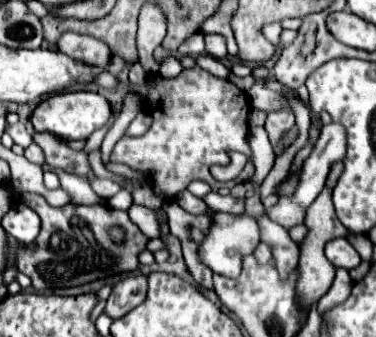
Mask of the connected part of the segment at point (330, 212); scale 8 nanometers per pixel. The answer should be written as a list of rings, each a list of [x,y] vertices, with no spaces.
[[[326,186],[322,188],[322,194],[312,202],[312,206],[308,206],[308,218],[304,218],[304,224],[308,228],[308,234],[298,244],[300,260],[298,260],[296,296],[298,296],[298,302],[300,302],[300,314],[304,318],[308,318],[308,312],[310,312],[312,304],[316,304],[328,292],[328,286],[332,286],[332,274],[336,272],[336,268],[332,264],[328,264],[328,258],[324,258],[324,246],[332,238],[346,238],[348,236],[348,230],[336,218],[336,212],[334,212],[334,206],[332,206],[332,188],[326,188]]]

